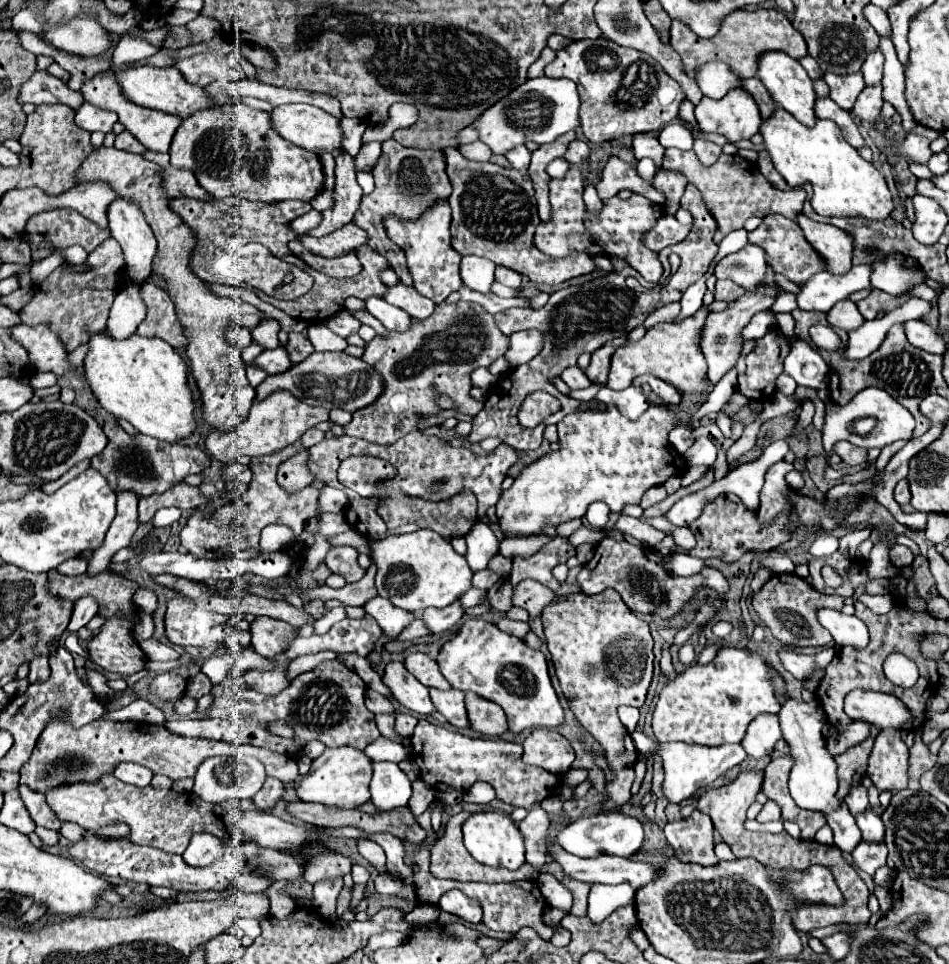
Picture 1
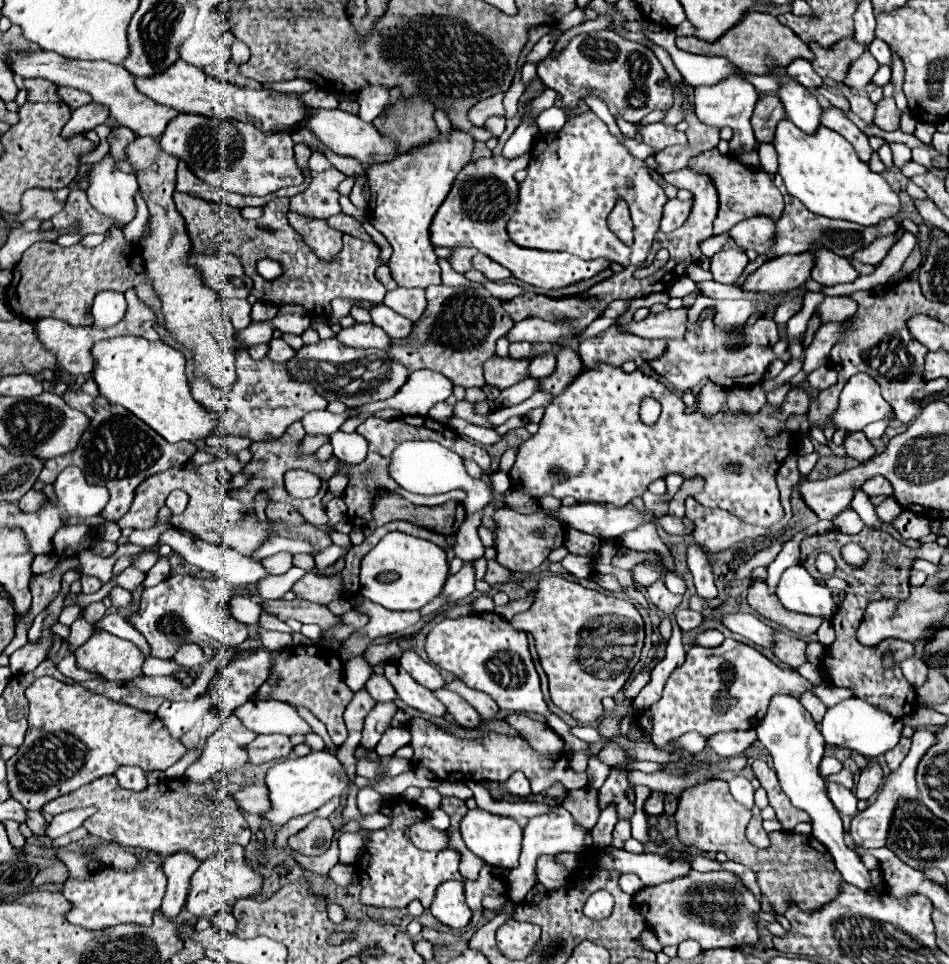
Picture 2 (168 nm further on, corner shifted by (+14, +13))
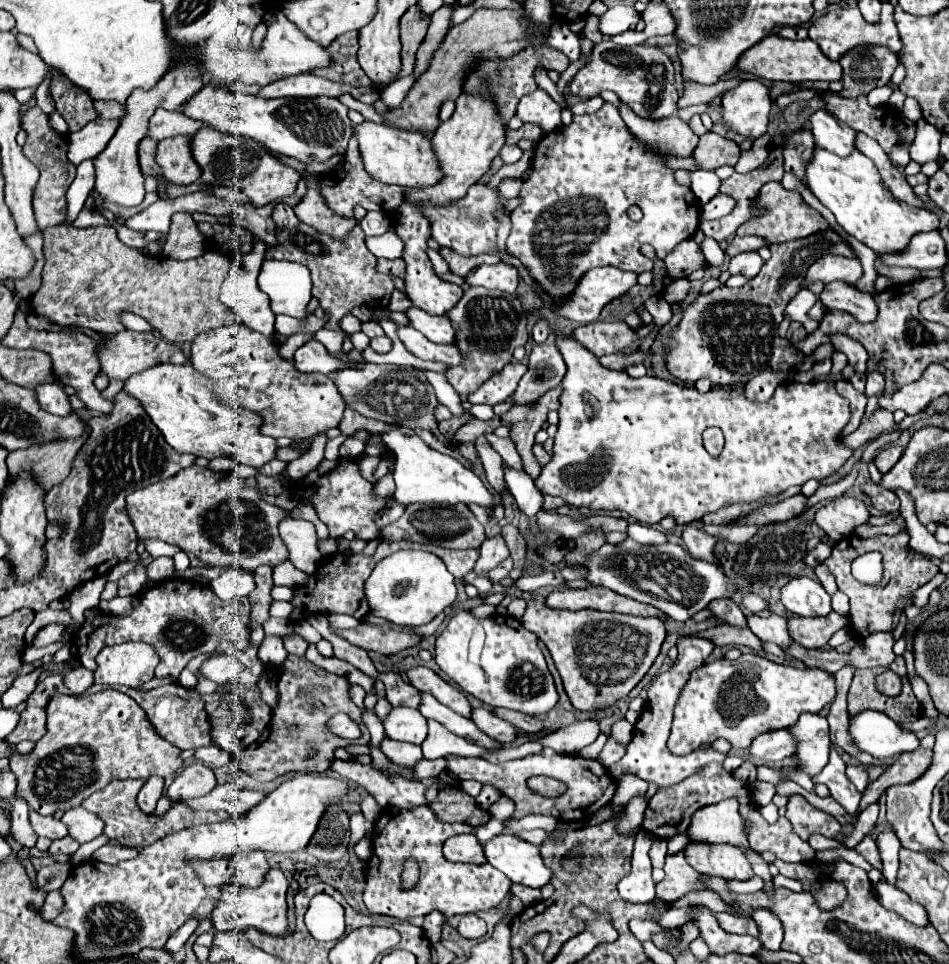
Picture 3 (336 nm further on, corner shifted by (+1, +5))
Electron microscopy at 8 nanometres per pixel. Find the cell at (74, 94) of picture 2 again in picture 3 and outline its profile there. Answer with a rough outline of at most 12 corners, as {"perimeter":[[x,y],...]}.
{"perimeter":[[97,100],[95,110],[101,118],[121,118],[123,106]]}

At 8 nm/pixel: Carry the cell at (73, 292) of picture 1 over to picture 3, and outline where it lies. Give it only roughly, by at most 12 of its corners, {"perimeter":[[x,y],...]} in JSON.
{"perimeter":[[113,226],[45,228],[37,316],[99,334],[117,314],[181,344],[237,322],[217,252],[151,256]]}

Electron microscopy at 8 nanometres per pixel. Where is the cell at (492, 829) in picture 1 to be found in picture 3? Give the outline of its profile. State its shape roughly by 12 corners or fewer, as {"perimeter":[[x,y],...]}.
{"perimeter":[[499,834],[483,844],[487,862],[511,882],[541,888],[551,872],[539,848]]}

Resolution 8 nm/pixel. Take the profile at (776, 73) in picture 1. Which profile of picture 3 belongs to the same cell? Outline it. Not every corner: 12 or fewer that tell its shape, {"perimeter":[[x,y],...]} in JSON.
{"perimeter":[[815,110],[807,124],[815,144],[837,156],[855,148],[855,130],[827,110]]}

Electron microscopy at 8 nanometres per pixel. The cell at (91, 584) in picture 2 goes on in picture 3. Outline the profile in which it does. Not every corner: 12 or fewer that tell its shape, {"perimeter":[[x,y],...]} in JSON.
{"perimeter":[[135,568],[119,580],[119,596],[139,594],[149,578]]}

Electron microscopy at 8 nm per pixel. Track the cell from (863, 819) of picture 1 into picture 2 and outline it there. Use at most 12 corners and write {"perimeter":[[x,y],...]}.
{"perimeter":[[826,782],[828,798],[840,814],[858,812],[856,796],[842,784]]}

